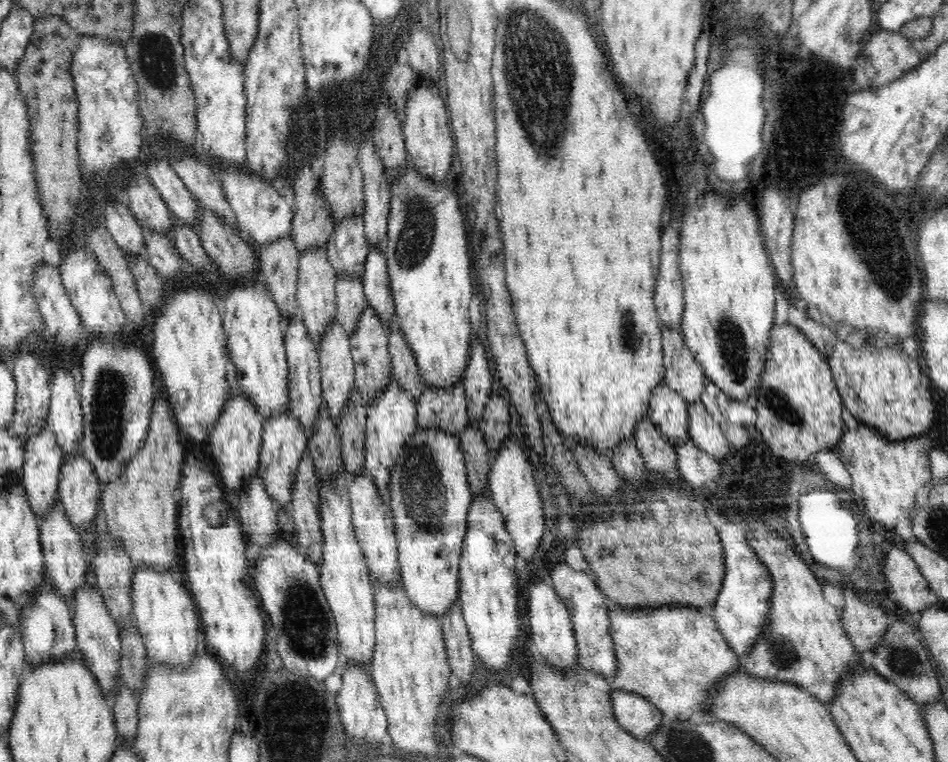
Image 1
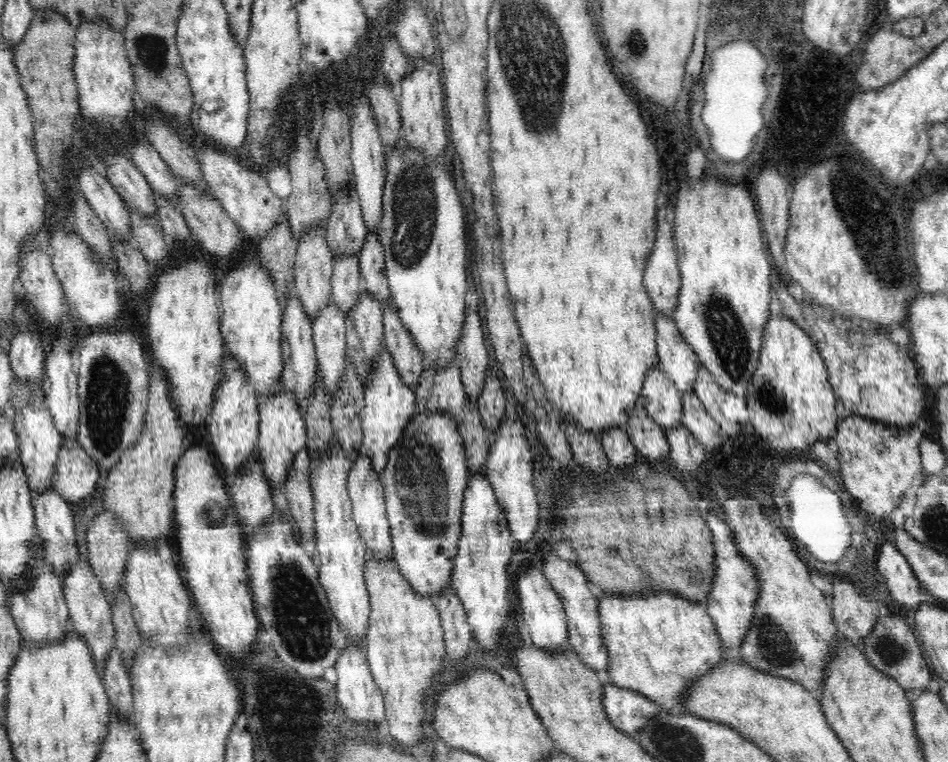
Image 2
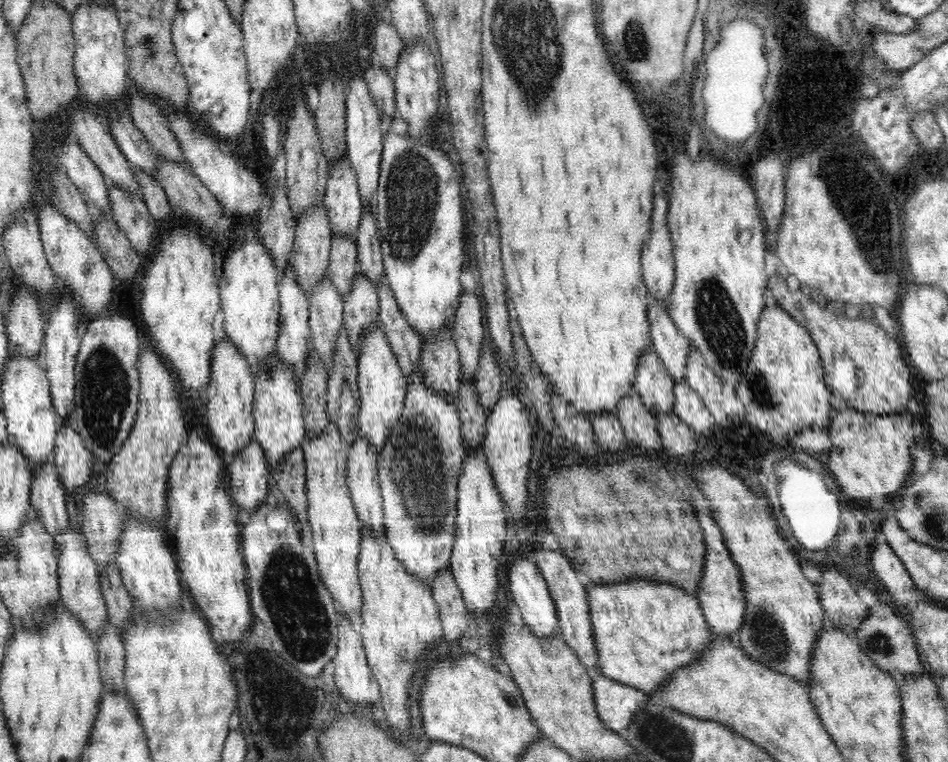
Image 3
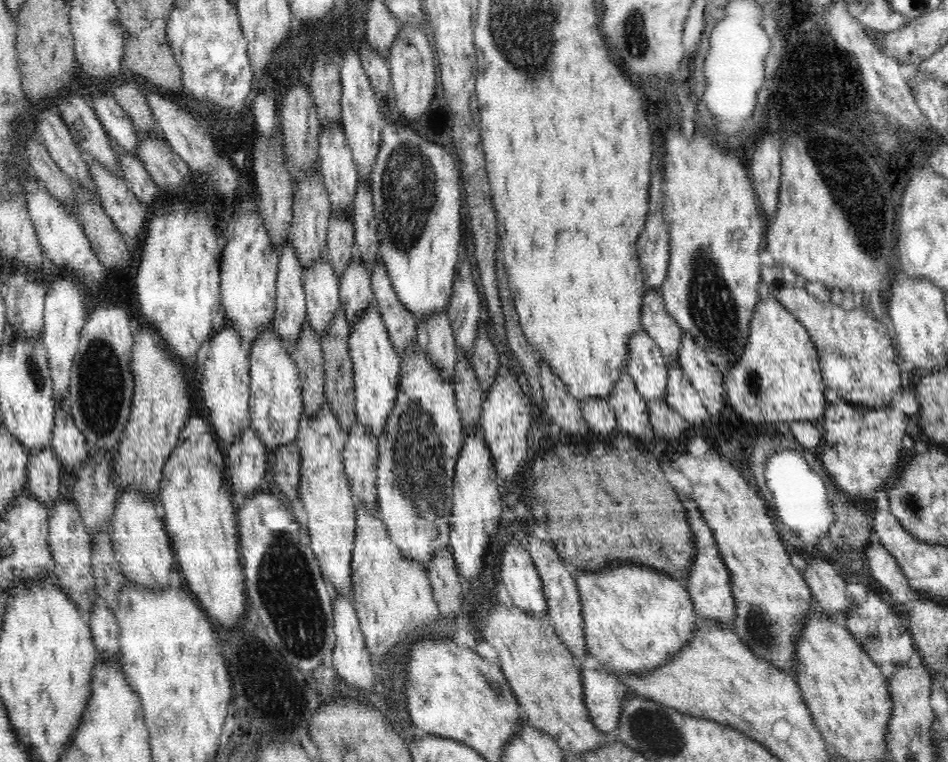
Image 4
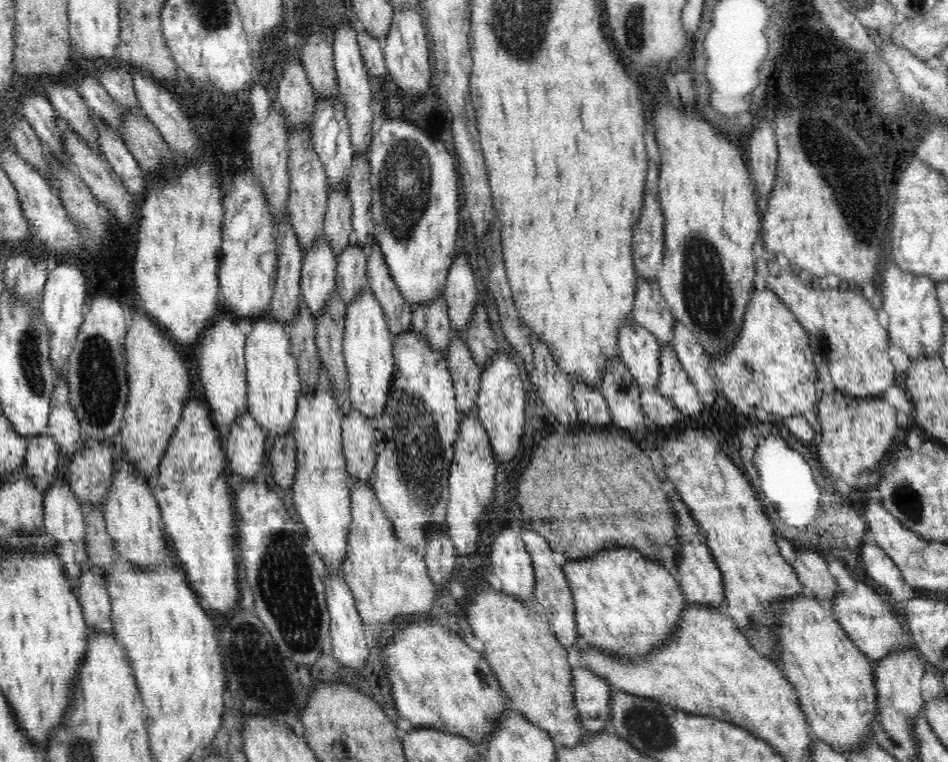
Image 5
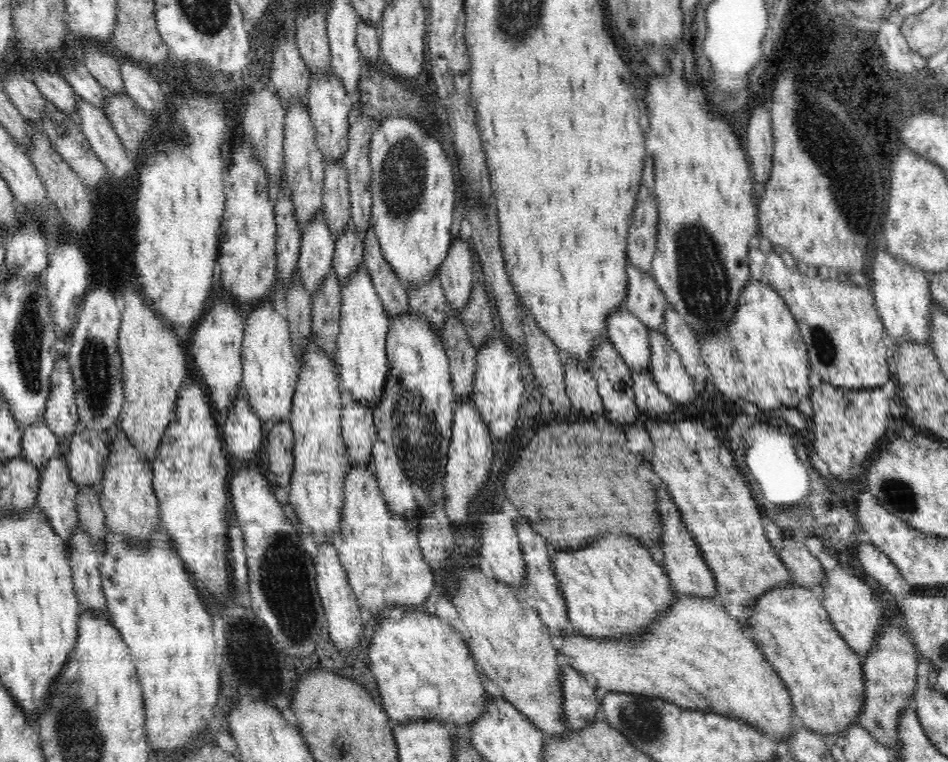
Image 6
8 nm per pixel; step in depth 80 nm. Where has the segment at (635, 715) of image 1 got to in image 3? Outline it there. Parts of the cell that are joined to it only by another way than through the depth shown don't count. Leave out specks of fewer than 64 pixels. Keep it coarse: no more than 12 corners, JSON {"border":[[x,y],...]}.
{"border":[[591,676],[602,724],[623,733],[648,706],[630,685]]}

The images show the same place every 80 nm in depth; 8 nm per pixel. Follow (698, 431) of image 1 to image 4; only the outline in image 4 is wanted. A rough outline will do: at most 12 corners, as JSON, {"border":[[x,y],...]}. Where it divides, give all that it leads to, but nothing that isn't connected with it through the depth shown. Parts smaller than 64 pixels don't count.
{"border":[[680,364],[667,368],[665,402],[691,425],[710,414]]}

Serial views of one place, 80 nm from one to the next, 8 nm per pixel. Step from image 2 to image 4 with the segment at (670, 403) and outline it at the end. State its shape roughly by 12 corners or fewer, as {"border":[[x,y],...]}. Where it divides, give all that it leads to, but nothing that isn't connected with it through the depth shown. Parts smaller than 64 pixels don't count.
{"border":[[644,330],[630,335],[628,373],[646,402],[666,400],[668,368]]}

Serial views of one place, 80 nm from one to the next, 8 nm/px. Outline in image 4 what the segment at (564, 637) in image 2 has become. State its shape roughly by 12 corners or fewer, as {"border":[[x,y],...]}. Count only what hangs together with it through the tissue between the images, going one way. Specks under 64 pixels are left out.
{"border":[[520,540],[499,572],[514,605],[548,617],[538,569]]}

